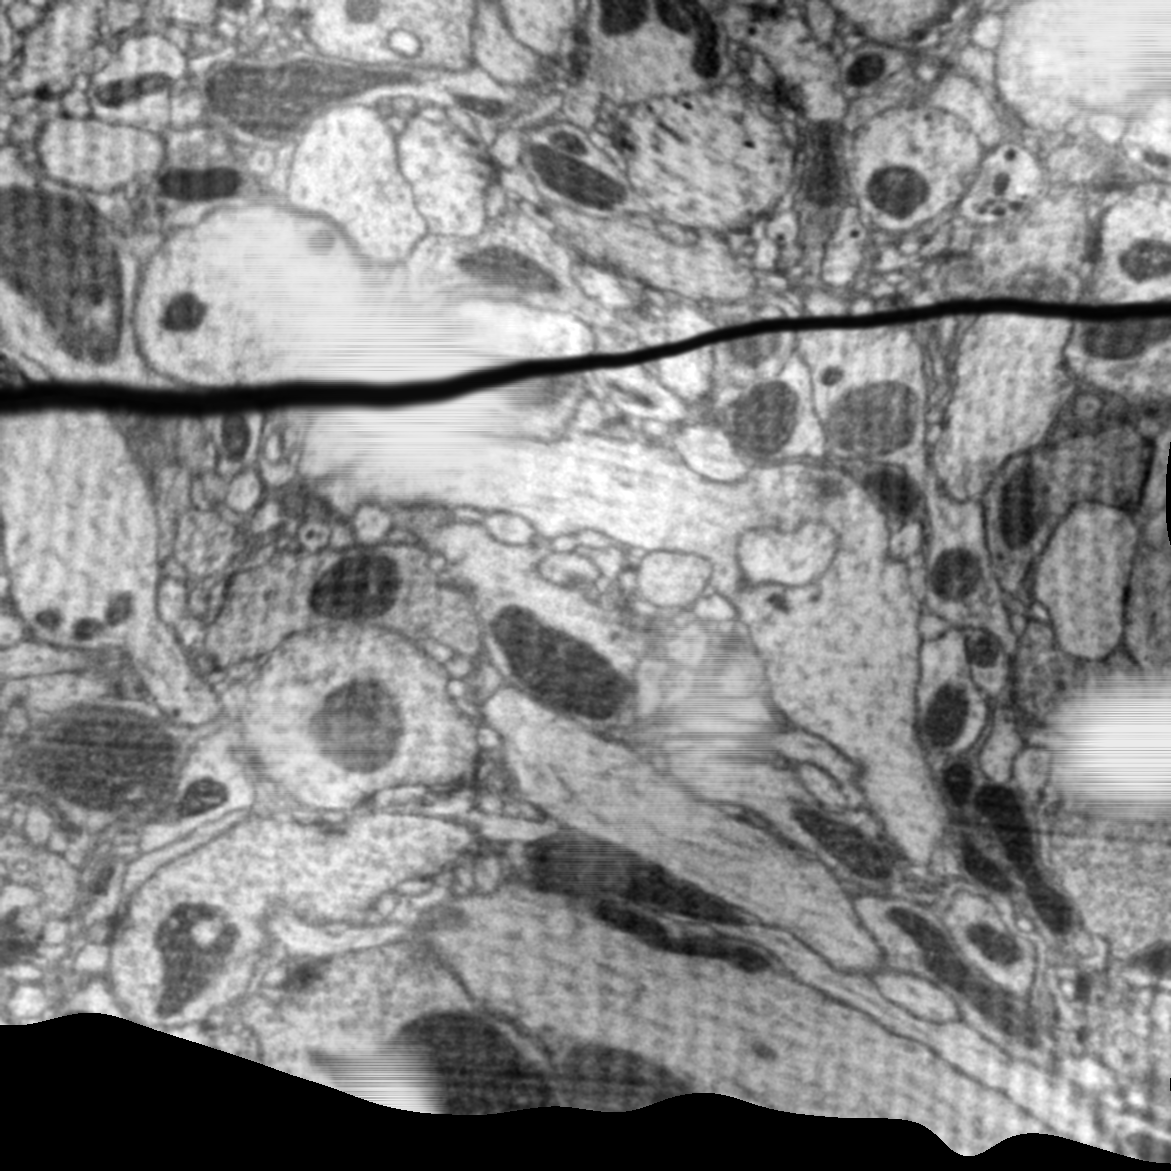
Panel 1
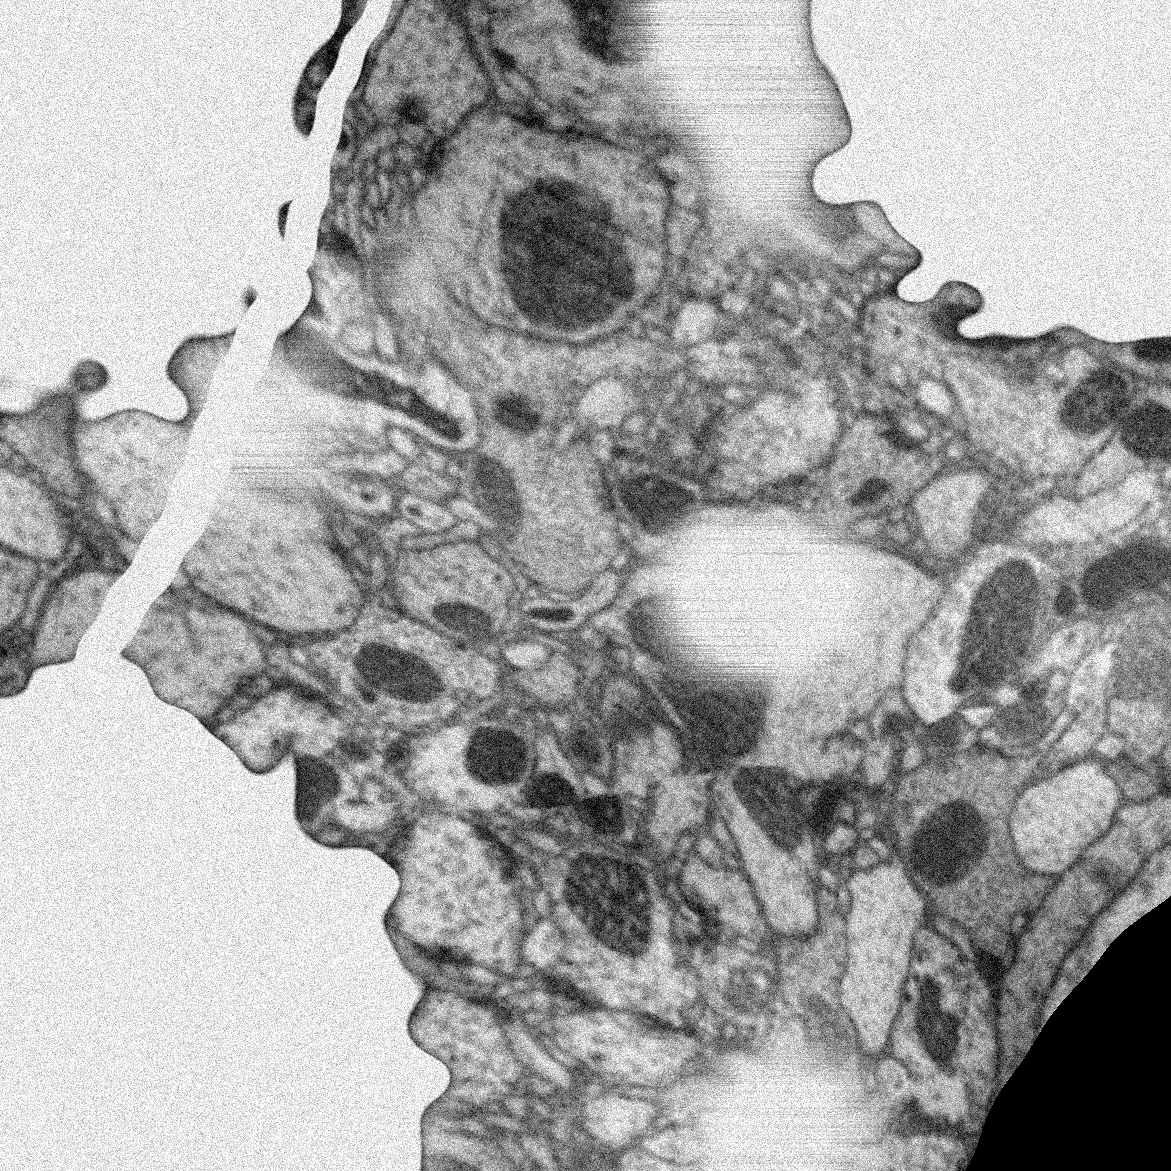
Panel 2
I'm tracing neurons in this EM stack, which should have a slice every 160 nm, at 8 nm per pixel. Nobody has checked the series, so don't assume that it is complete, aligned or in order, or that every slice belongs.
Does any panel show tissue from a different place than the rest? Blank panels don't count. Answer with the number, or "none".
none

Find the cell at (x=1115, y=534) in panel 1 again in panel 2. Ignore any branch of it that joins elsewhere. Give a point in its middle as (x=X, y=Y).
(x=1057, y=818)

